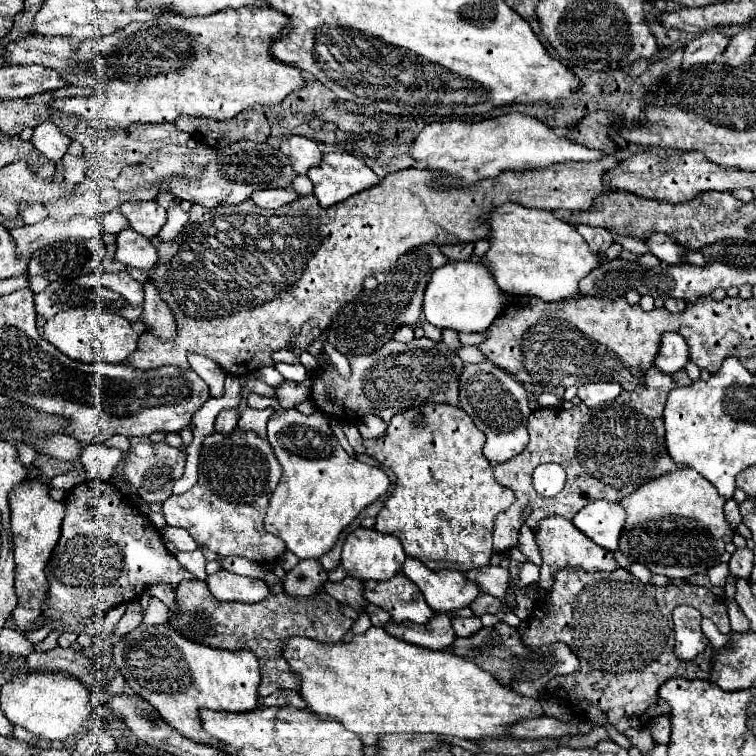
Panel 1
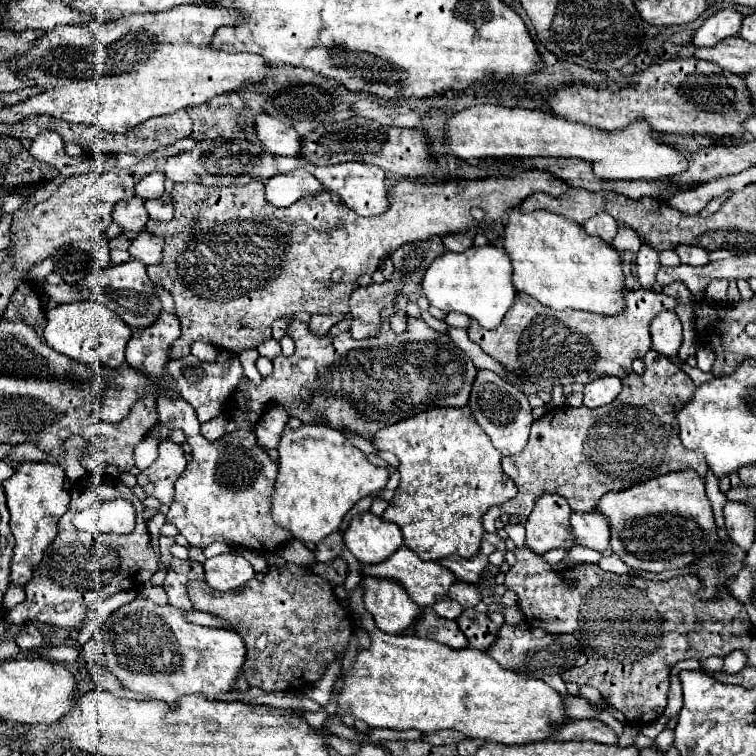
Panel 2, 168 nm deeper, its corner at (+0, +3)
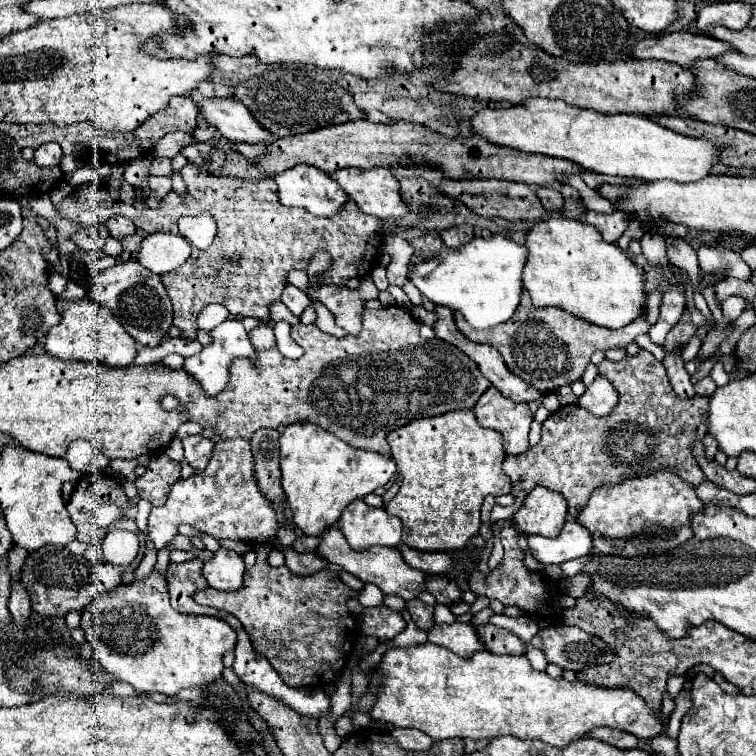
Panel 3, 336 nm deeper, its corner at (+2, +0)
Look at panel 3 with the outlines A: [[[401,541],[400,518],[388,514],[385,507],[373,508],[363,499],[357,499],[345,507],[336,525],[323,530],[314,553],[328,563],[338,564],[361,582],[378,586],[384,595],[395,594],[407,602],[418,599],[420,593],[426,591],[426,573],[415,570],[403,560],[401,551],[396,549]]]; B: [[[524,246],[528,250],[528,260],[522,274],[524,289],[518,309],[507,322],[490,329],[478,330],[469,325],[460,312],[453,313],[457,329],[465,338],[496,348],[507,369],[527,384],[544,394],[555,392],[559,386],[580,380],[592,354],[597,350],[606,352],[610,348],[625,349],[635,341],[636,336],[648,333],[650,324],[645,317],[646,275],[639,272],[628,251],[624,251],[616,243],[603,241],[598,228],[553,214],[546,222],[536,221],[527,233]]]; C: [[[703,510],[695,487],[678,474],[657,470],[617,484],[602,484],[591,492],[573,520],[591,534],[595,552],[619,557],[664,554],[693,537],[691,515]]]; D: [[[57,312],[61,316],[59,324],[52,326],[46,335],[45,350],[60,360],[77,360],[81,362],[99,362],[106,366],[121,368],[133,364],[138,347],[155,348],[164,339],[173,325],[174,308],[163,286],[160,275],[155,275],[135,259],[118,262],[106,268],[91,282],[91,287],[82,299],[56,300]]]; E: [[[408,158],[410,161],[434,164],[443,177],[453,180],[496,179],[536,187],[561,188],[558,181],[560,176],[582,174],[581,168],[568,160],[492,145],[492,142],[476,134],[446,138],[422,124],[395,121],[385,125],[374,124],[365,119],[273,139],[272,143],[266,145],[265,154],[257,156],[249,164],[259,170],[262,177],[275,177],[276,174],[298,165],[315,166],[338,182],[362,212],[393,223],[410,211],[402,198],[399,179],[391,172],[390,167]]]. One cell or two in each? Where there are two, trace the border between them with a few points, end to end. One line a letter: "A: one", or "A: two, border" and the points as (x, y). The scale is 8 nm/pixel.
A: two, border (336, 524), (352, 549), (366, 549), (373, 545), (395, 547)
B: two, border (524, 288), (535, 305), (554, 305), (603, 327), (622, 327), (633, 319), (644, 315)
C: one
D: two, border (85, 295), (100, 305), (104, 305), (138, 346)
E: two, border (389, 168), (381, 165), (369, 168), (343, 167), (335, 169), (329, 174)

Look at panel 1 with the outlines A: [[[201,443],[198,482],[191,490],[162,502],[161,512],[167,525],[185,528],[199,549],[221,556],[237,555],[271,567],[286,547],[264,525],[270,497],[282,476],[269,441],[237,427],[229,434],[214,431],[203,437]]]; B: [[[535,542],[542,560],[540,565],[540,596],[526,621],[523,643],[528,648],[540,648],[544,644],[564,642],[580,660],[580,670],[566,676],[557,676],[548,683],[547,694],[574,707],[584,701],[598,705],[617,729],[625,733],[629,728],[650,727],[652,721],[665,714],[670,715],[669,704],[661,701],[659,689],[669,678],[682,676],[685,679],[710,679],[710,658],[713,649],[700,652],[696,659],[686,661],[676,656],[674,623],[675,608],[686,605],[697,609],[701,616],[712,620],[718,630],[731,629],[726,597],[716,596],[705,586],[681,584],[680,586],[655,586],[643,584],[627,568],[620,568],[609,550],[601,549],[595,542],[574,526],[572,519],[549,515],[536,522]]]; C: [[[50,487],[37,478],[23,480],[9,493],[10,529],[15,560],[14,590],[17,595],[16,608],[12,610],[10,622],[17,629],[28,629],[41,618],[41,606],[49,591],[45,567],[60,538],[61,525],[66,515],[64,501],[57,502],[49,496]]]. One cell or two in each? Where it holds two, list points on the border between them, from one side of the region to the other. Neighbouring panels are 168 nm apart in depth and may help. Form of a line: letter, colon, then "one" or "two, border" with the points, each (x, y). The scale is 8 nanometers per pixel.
A: one
B: two, border (618, 567), (593, 571), (574, 565), (562, 567), (553, 575), (547, 594), (540, 596)
C: one

